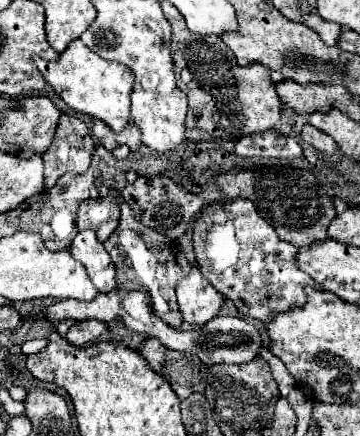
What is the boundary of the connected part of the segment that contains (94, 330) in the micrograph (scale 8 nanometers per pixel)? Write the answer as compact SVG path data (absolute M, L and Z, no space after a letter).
M83 320L75 322L75 326L65 334L65 340L73 346L83 346L89 342L97 342L97 338L107 330L107 324L101 320Z

